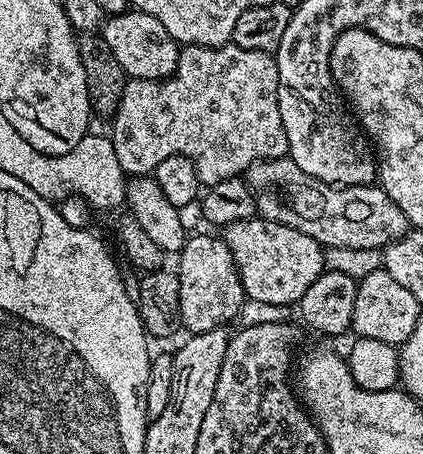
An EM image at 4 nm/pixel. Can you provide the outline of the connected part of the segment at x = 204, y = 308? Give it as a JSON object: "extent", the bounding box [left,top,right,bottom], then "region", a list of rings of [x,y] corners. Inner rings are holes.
{"extent":[175,235,246,334],"region":[[[190,235],[176,257],[175,271],[179,278],[179,314],[186,333],[196,334],[225,328],[228,320],[236,321],[246,302],[243,282],[237,273],[231,250],[217,236]],[[178,259],[178,260],[177,260]]]}

